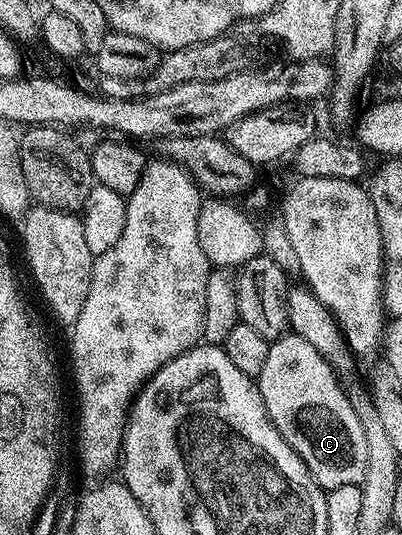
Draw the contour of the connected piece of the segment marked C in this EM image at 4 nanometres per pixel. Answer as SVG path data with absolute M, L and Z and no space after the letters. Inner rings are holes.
M291 334L271 341L258 383L264 408L278 434L282 434L284 441L306 462L321 488L359 486L363 482L366 437L362 435L358 414L354 414L332 367L310 342Z

